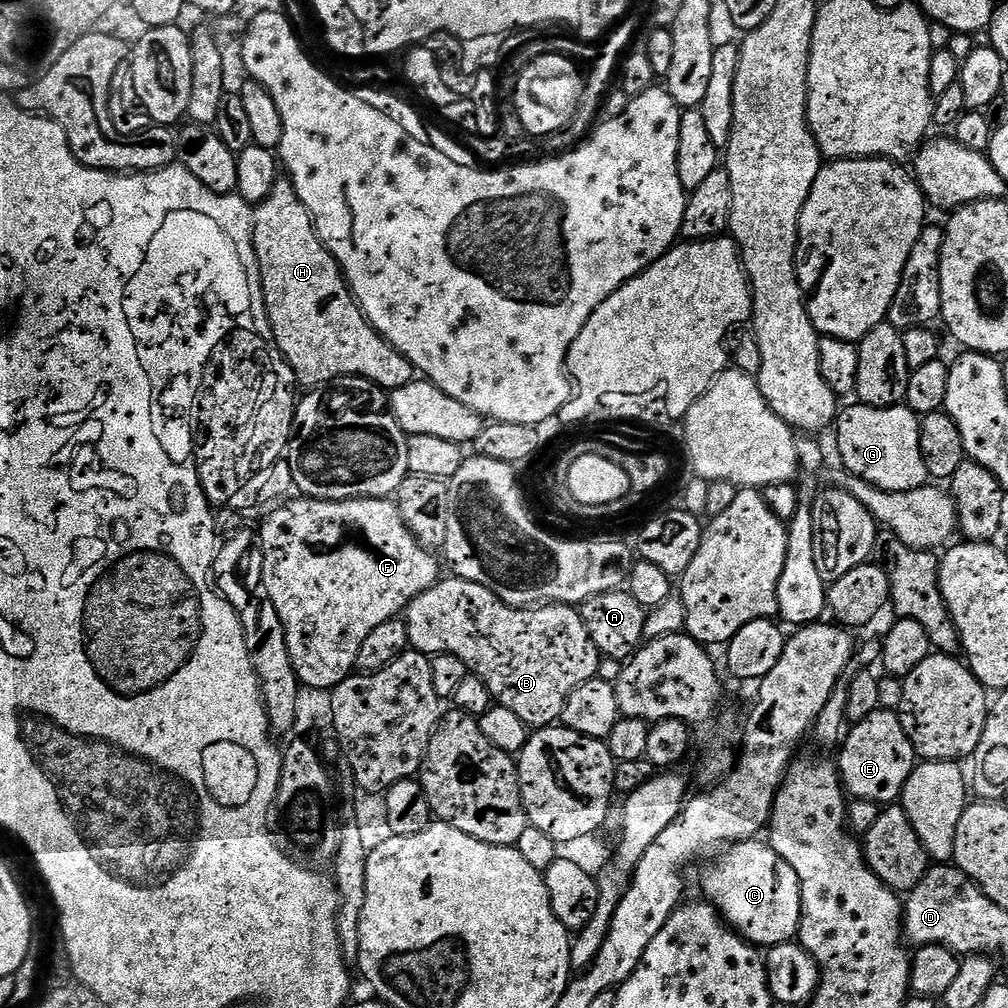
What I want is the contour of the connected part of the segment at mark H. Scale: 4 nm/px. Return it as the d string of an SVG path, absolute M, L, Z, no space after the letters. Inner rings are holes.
M278 178L274 182L274 190L266 194L262 203L255 205L252 213L252 240L260 267L266 314L269 315L272 327L272 340L293 368L301 389L311 390L327 386L339 376L360 376L385 390L401 388L417 379L418 373L410 361L390 341L385 340L376 331L376 327L364 317L352 289L344 279L344 273L340 271L340 264L321 242L312 216L298 198L296 187L291 180Z

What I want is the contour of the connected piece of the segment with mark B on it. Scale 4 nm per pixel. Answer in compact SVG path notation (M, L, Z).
M441 579L433 588L418 594L418 598L408 603L406 623L409 645L429 658L443 652L462 658L469 673L482 678L493 701L518 714L529 730L555 725L566 706L566 698L570 698L570 694L582 686L582 682L597 679L600 670L601 654L594 646L579 611L566 604L512 608L486 586L469 580L451 579Z

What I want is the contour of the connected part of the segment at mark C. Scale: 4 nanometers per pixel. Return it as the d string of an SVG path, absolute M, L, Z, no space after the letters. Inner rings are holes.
M763 839L731 845L700 876L703 899L720 913L723 923L743 940L767 950L797 939L802 890L798 874Z

